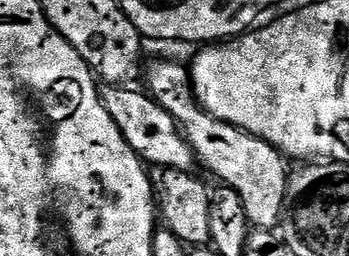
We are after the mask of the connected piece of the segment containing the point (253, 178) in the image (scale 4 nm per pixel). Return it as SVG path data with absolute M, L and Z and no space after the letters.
M156 62L149 70L147 67L146 78L147 74L147 93L176 119L179 129L192 146L199 165L204 165L214 177L221 178L219 181L223 185L231 186L234 192L238 192L238 196L242 196L242 208L246 208L249 223L256 228L279 227L290 177L289 171L286 172L286 160L280 151L266 140L247 134L205 112L192 95L192 80L187 65Z

